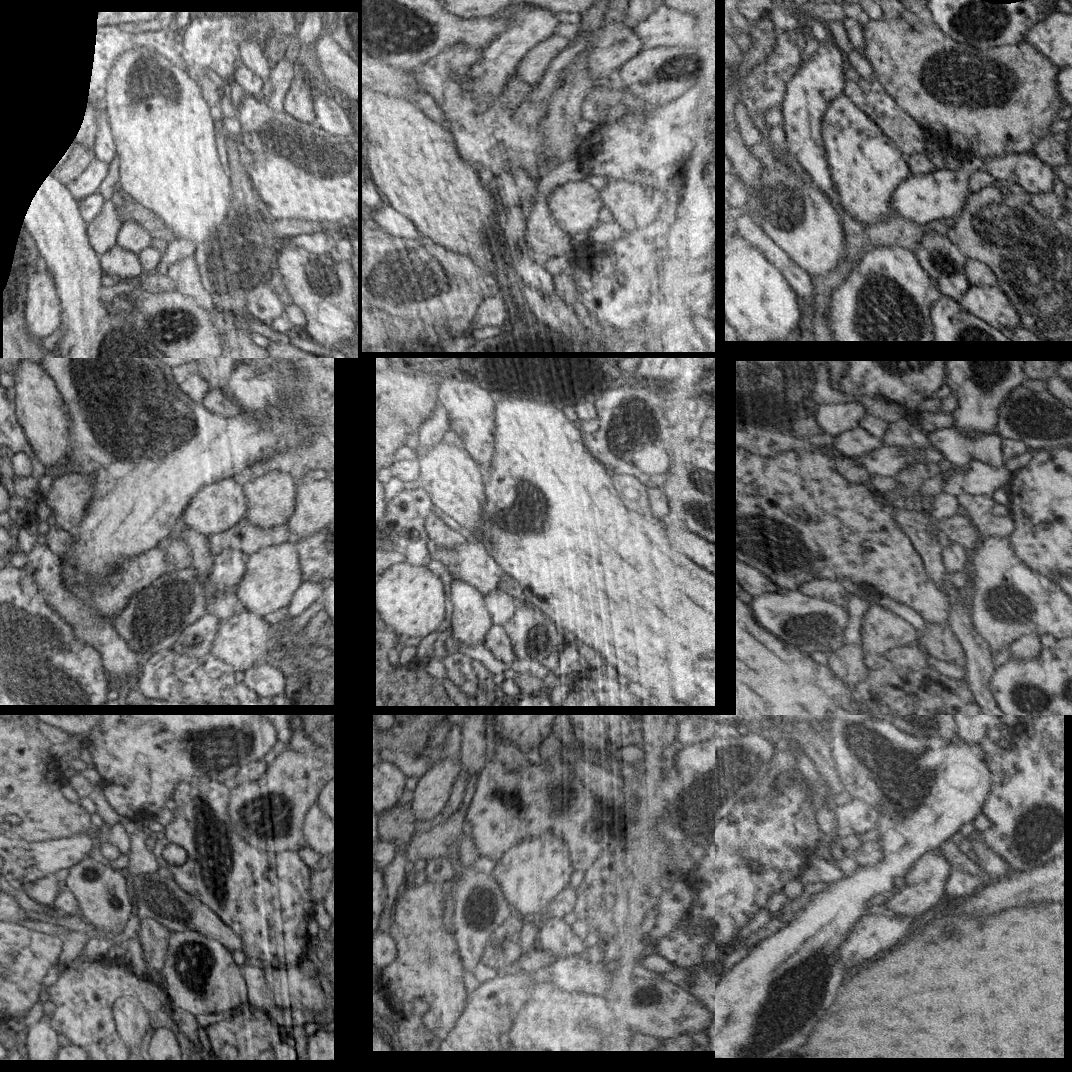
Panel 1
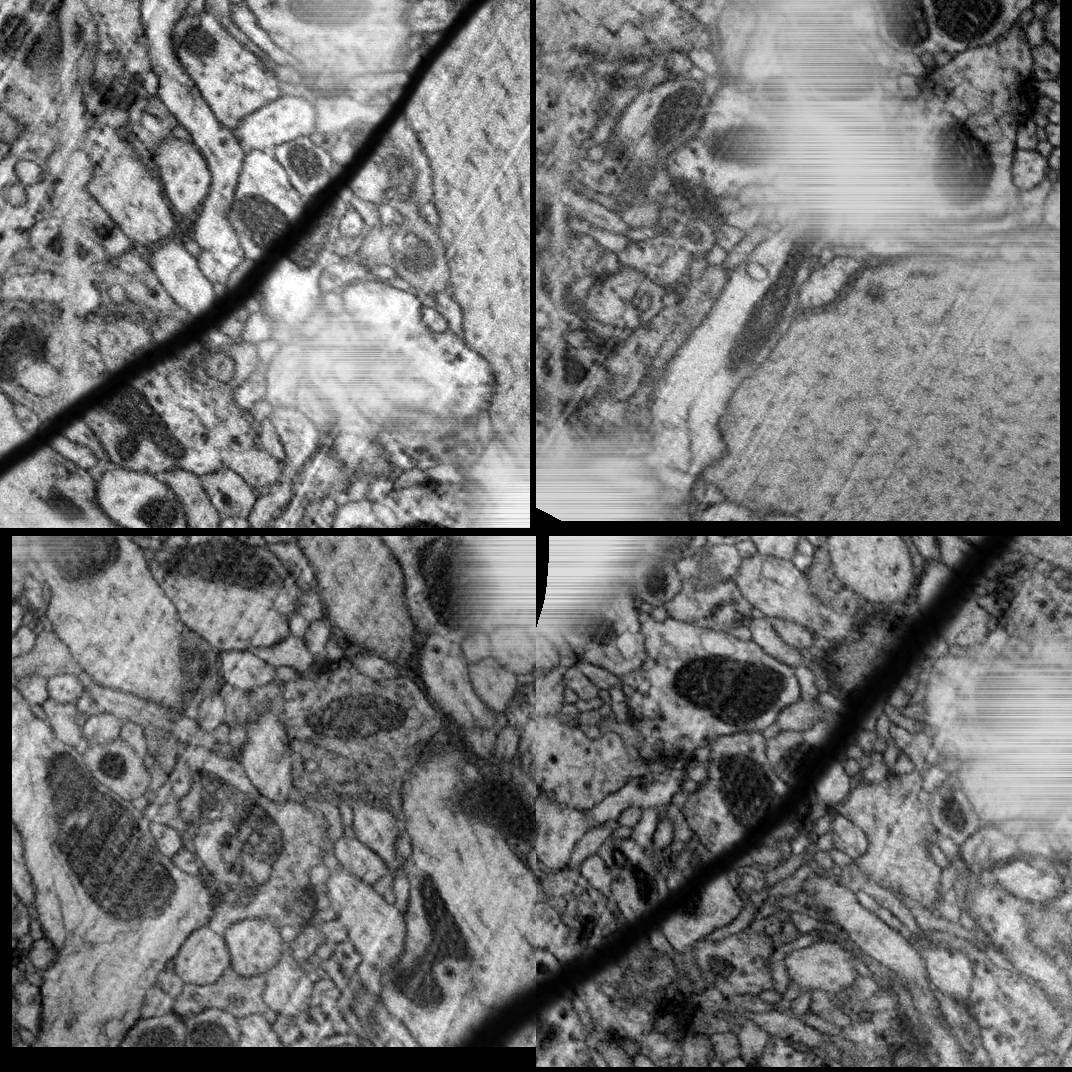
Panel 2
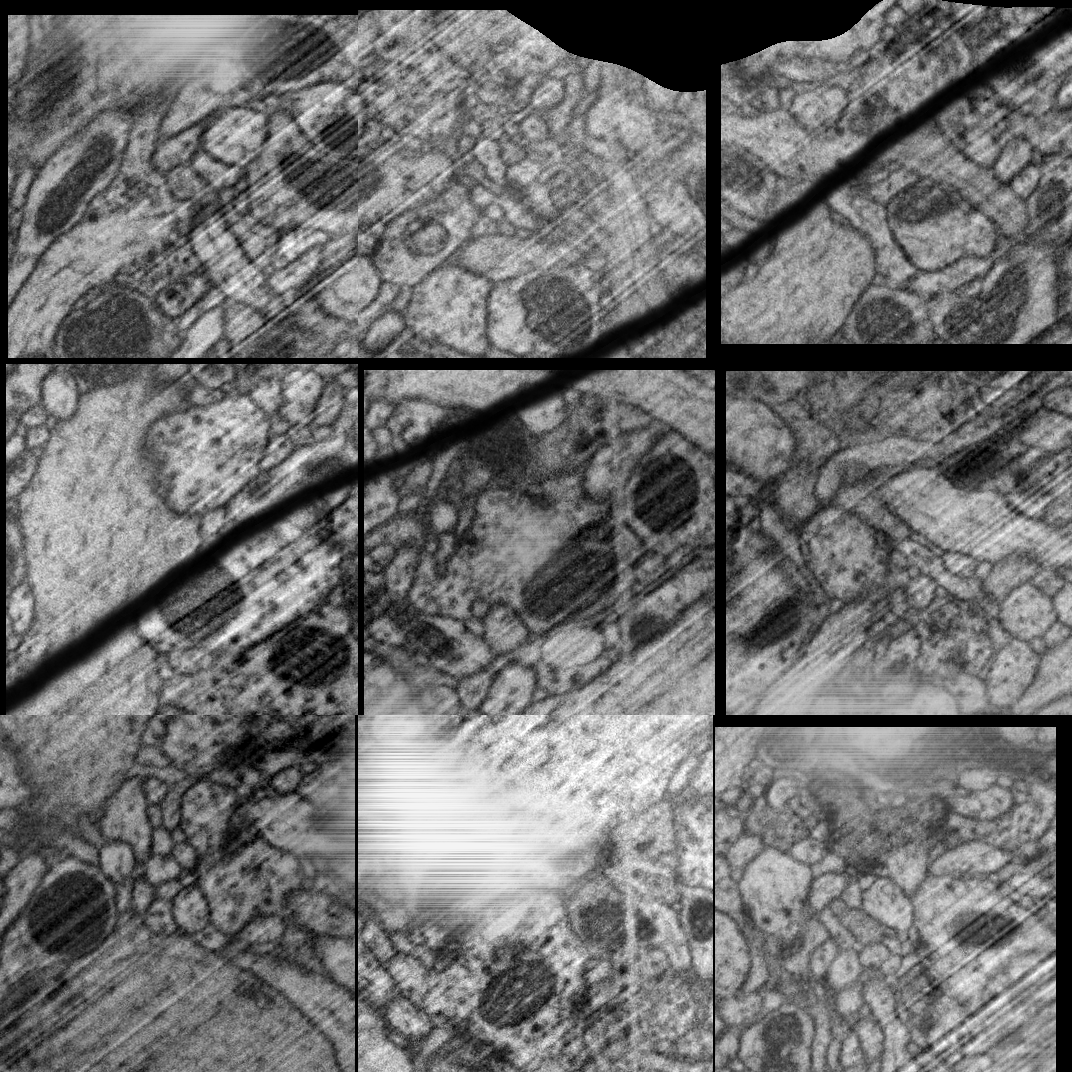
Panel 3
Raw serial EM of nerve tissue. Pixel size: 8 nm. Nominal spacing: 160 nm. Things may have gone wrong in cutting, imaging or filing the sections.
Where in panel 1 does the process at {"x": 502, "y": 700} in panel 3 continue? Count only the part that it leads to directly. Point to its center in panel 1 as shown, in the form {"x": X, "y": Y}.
{"x": 751, "y": 580}

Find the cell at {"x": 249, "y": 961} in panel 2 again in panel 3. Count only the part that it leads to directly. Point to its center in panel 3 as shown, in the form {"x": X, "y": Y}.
{"x": 1030, "y": 614}

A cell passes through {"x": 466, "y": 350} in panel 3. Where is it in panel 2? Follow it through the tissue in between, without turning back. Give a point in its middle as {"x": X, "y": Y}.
{"x": 231, "y": 81}

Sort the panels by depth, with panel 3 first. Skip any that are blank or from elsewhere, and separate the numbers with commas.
3, 1, 2

